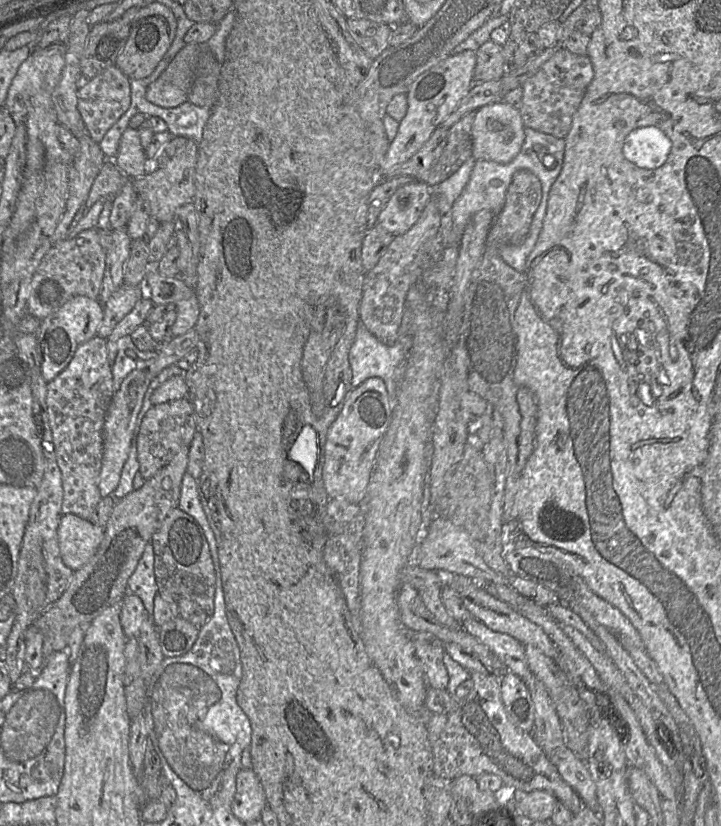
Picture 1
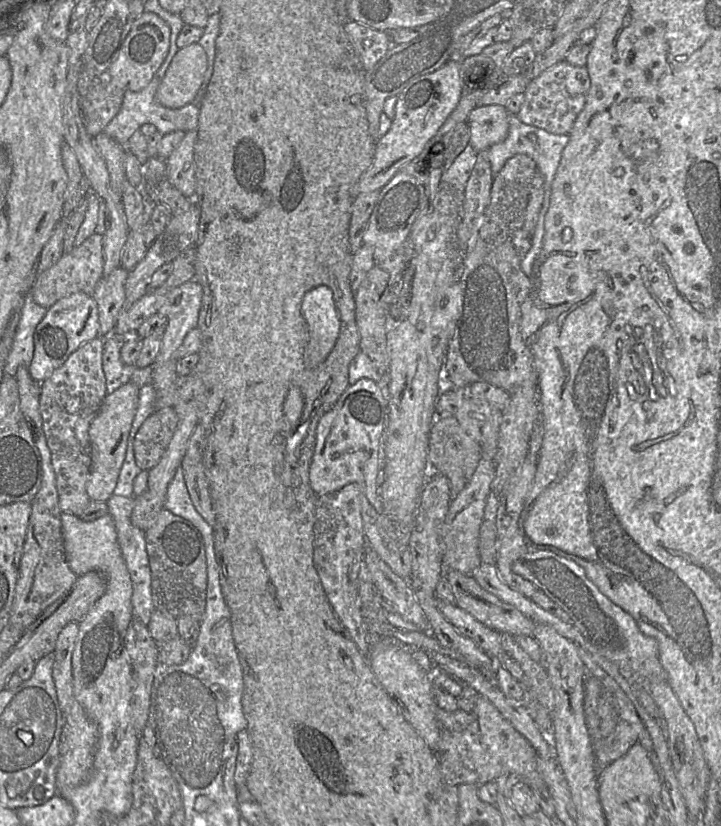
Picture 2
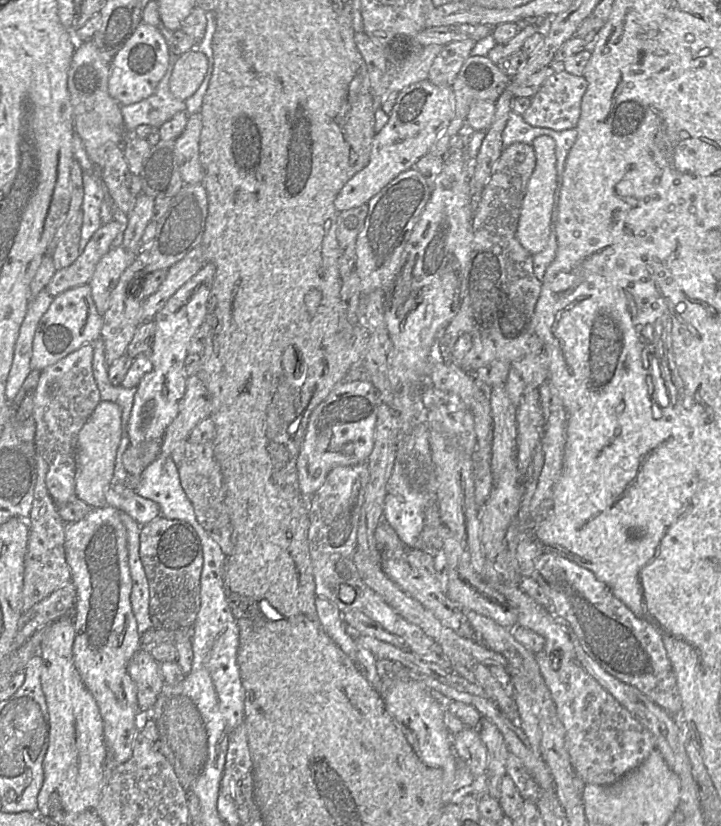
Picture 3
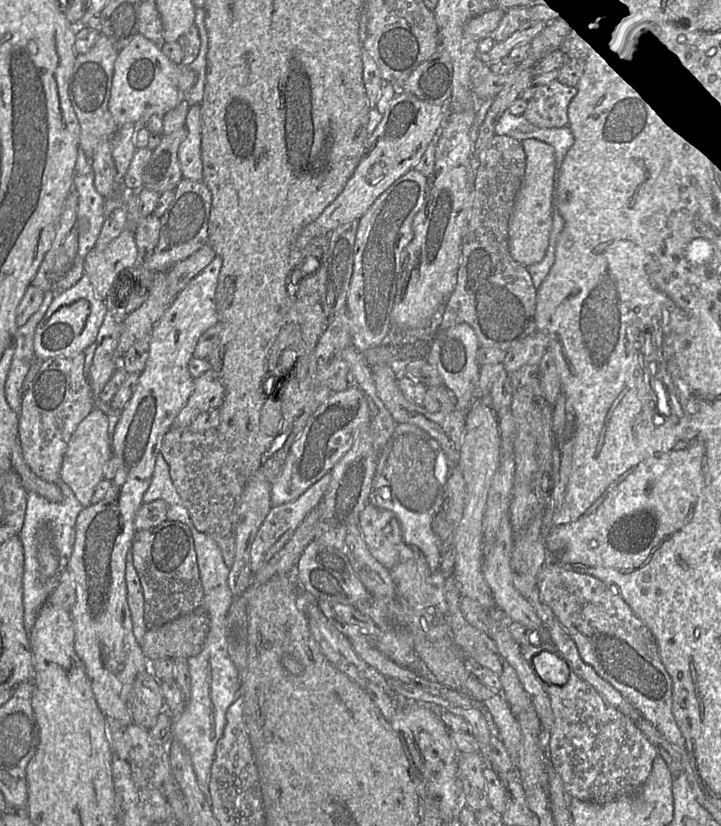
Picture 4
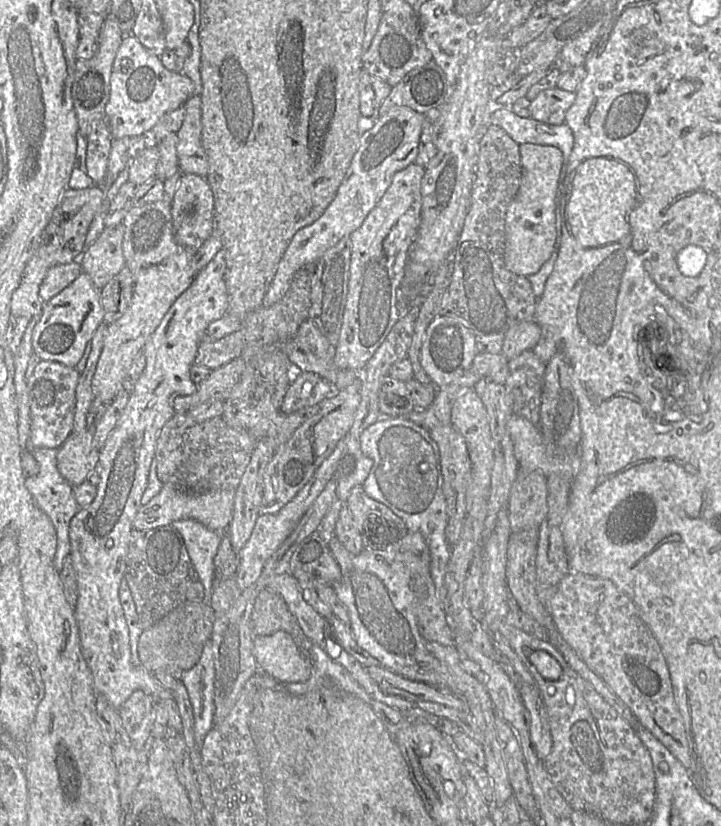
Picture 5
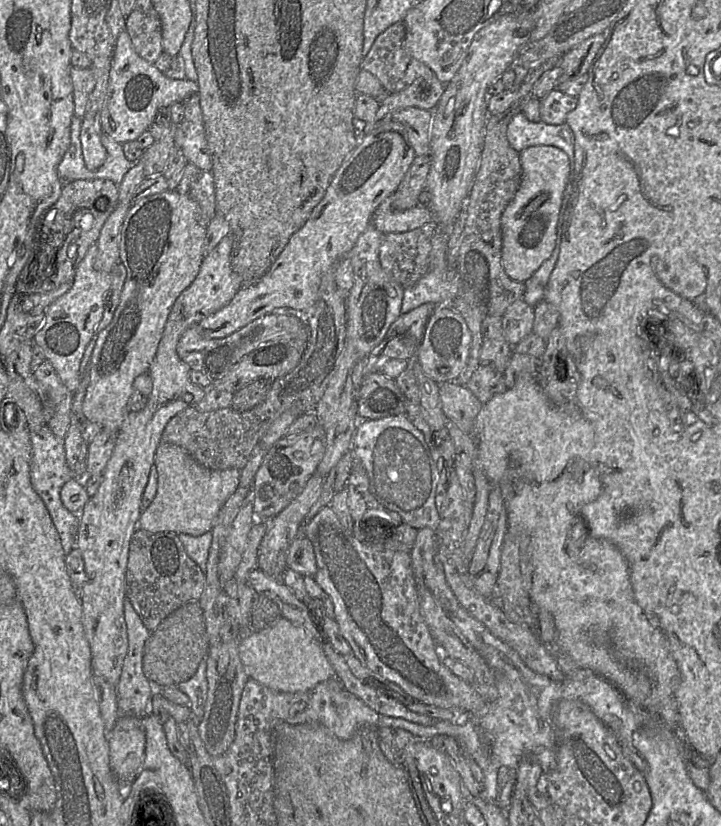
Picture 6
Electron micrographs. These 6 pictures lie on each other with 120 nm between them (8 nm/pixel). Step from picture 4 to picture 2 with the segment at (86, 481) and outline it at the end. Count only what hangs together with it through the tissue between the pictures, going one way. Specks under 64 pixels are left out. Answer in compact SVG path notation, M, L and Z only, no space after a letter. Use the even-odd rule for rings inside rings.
M127 383L107 394L89 427L91 444L91 470L86 491L91 501L107 502L113 495L125 454L127 440L138 407L139 390L133 383Z

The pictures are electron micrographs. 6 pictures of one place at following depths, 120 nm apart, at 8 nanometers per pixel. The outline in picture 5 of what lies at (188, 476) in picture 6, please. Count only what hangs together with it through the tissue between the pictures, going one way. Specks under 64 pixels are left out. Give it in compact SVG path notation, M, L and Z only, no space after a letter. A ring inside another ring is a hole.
M171 483L163 484L159 494L146 505L142 505L134 519L136 530L151 530L157 527L172 525L182 519L193 519L215 532L227 532L234 509L235 490L216 490L191 492Z

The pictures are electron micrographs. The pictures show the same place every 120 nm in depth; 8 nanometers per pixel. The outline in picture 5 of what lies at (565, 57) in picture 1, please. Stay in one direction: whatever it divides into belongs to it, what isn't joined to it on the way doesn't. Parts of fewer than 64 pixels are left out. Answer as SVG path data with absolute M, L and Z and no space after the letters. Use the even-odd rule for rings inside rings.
M558 87L543 90L530 103L530 117L546 124L561 125L575 100L576 92Z

